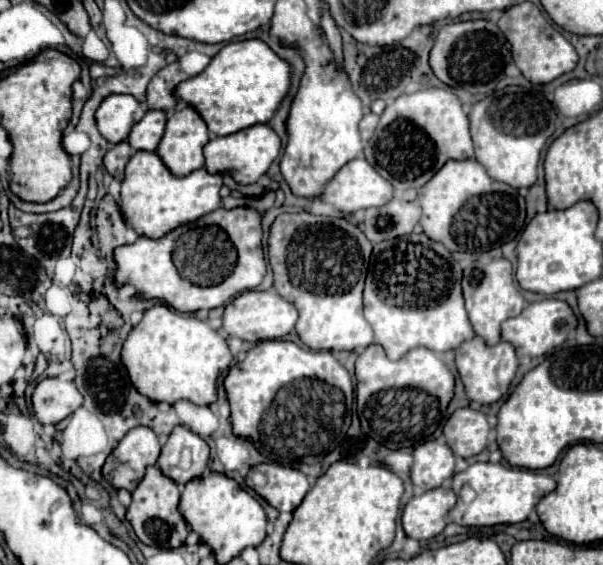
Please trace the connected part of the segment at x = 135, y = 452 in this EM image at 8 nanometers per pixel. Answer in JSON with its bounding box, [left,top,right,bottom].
[103,426,159,490]

